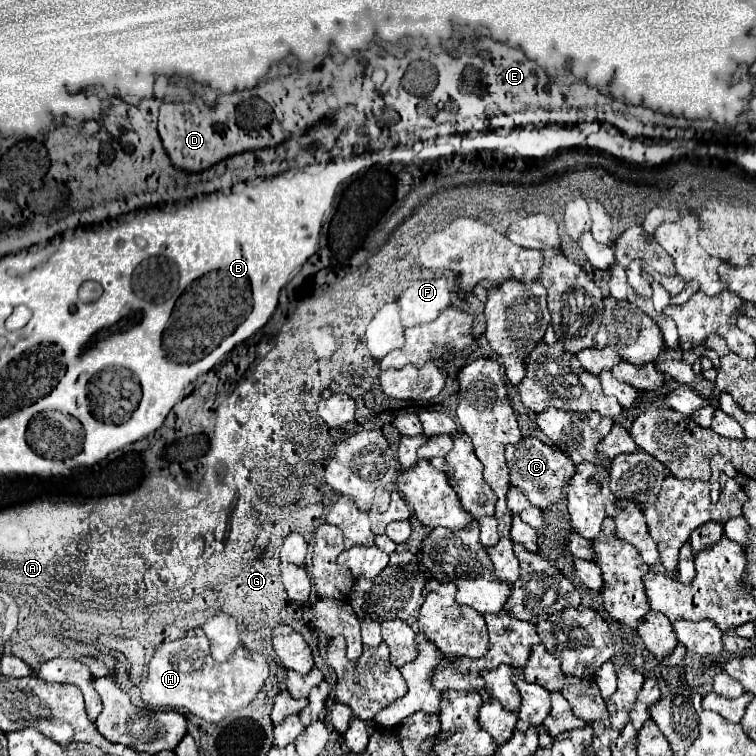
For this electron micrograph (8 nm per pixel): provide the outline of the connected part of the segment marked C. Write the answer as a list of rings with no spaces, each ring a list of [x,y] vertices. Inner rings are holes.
[[[524,438],[520,444],[510,444],[506,448],[506,462],[510,468],[510,484],[516,486],[518,482],[518,488],[522,484],[522,494],[530,500],[530,504],[534,504],[540,510],[552,508],[562,498],[562,490],[568,484],[568,480],[576,474],[576,464],[570,456],[562,454],[552,446],[546,446],[538,438]]]

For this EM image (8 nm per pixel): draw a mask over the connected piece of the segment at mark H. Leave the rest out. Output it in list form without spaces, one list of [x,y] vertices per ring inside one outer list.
[[[194,630],[180,640],[162,644],[154,652],[148,664],[148,678],[142,686],[142,700],[158,710],[178,708],[180,712],[192,712],[208,722],[220,722],[226,716],[246,708],[262,690],[268,676],[270,668],[266,658],[248,648],[238,648],[226,664],[212,662],[206,634],[202,630]]]

